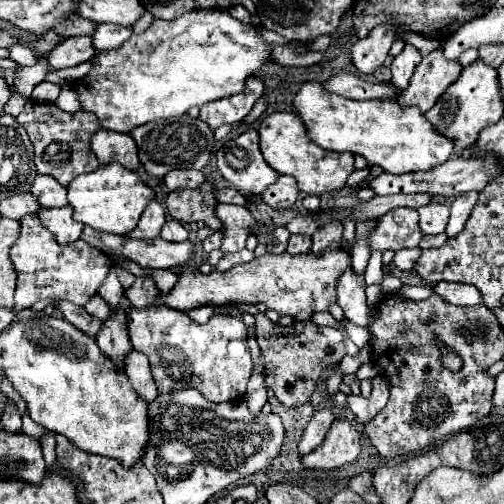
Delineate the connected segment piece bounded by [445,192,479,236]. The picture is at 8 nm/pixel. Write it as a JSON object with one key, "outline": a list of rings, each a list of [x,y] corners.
{"outline":[[[467,192],[467,194],[461,194],[453,202],[453,206],[451,206],[451,220],[449,220],[447,230],[445,230],[447,236],[455,236],[455,234],[459,234],[463,230],[469,214],[471,214],[475,202],[477,202],[477,196],[479,196],[477,192]]]}

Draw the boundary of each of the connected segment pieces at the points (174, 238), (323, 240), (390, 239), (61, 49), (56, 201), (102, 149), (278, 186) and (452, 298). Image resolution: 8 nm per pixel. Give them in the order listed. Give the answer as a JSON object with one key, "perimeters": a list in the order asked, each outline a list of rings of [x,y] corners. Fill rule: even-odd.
{"perimeters":[[[[167,220],[167,224],[161,230],[161,238],[169,240],[169,242],[185,242],[189,238],[189,232],[181,222]]],[[[325,224],[321,226],[311,238],[313,238],[313,246],[311,252],[321,254],[327,248],[341,248],[341,234],[343,234],[343,224]]],[[[400,207],[379,218],[379,226],[370,236],[372,250],[393,250],[419,246],[423,234],[419,216],[413,208]]],[[[71,36],[53,48],[49,56],[49,66],[53,70],[77,66],[81,62],[89,62],[95,54],[97,52],[91,44],[91,36]]],[[[37,176],[31,186],[31,194],[37,198],[41,208],[57,208],[67,204],[67,188],[51,176]]],[[[99,128],[95,136],[91,138],[91,150],[95,152],[99,164],[107,162],[121,162],[129,170],[139,168],[139,156],[137,156],[137,144],[131,138],[131,134],[111,132]]],[[[279,176],[279,180],[271,184],[271,188],[267,188],[261,198],[271,208],[291,208],[299,198],[297,182],[291,176]]],[[[439,282],[433,284],[433,292],[447,300],[453,306],[477,306],[483,304],[483,296],[475,286],[457,284],[457,282]]]]}

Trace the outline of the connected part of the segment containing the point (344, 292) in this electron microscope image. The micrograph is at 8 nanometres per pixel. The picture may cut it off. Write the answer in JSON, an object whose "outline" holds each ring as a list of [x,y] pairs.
{"outline":[[[347,268],[337,284],[337,304],[343,308],[345,318],[357,326],[367,326],[371,316],[367,308],[365,296],[365,280],[363,274],[357,276],[351,268]]]}

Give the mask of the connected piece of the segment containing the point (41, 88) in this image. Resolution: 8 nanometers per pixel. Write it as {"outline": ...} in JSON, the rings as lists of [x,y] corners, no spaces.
{"outline":[[[41,82],[33,88],[31,100],[35,102],[55,102],[59,96],[59,86],[51,84],[51,82]]]}

